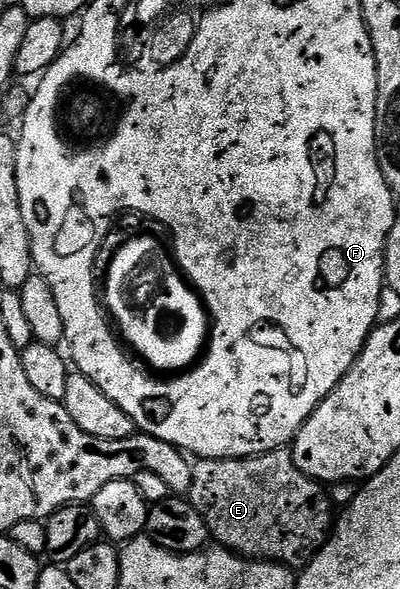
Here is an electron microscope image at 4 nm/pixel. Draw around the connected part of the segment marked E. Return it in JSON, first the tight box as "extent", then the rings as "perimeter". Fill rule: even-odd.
{"extent":[188,449,332,569],"perimeter":[[[279,449],[247,459],[198,459],[194,463],[188,498],[196,513],[204,517],[204,525],[208,525],[211,540],[217,546],[248,559],[301,569],[312,562],[314,554],[325,545],[332,530],[332,499],[322,491],[325,491],[323,484],[296,469],[289,450]]]}

